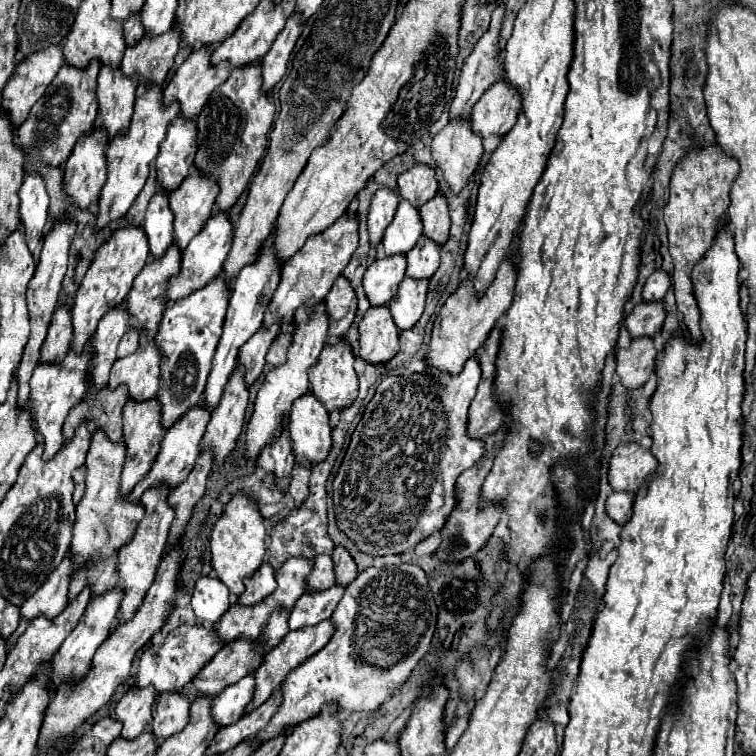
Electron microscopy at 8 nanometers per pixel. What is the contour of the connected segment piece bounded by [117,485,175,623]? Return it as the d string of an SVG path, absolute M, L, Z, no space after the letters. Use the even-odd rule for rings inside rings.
M159 485L155 489L147 489L141 497L143 505L145 505L145 517L139 521L137 531L133 535L133 539L123 545L119 549L119 585L125 589L125 597L121 601L121 609L117 613L117 621L129 621L129 617L133 617L133 613L137 611L137 607L141 605L143 597L147 595L147 589L151 587L157 567L161 563L163 557L163 549L167 543L167 533L173 521L173 507L167 503L169 497L169 487Z

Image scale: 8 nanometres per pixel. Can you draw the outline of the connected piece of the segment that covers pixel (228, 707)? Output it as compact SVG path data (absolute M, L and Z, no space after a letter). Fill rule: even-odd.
M249 675L229 685L215 697L213 715L217 717L217 721L221 721L221 727L229 725L231 721L237 721L245 713L245 707L251 703L253 693L255 693L255 675Z

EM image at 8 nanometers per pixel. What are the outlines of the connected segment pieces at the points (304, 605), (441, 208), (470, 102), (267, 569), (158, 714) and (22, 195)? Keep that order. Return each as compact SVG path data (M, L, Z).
M333 585L323 591L303 593L289 613L289 629L317 625L319 621L329 619L345 589L345 585Z
M437 193L429 203L419 207L421 219L423 219L423 233L433 237L439 245L443 245L449 237L451 217L449 217L449 203L443 193Z
M501 3L495 11L493 11L493 19L491 19L491 27L487 29L487 33L479 39L479 43L475 45L473 53L469 55L469 59L465 61L465 65L461 67L461 77L459 77L459 85L451 103L451 119L455 117L469 117L473 105L479 101L479 97L497 81L503 79L505 69L501 65L501 47L499 47L499 35L501 35L501 27L503 27L503 19L505 19L505 3Z
M263 563L251 577L247 577L245 581L245 591L239 595L239 603L241 605L253 605L257 601L263 601L269 593L273 593L273 589L277 587L275 583L275 573L273 567L269 563Z
M161 693L157 705L153 705L153 725L151 731L155 739L167 739L181 731L189 723L189 699L181 693Z
M29 173L19 189L19 199L19 213L29 237L29 249L33 249L33 253L39 253L49 219L49 195L45 187L45 177L41 173Z

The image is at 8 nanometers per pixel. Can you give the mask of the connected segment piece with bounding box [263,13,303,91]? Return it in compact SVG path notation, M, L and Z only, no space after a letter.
M293 13L287 19L285 29L281 31L277 41L269 49L269 53L263 57L263 89L265 91L273 89L281 81L281 77L285 75L289 55L291 55L297 39L301 35L301 31L303 31L301 13Z

